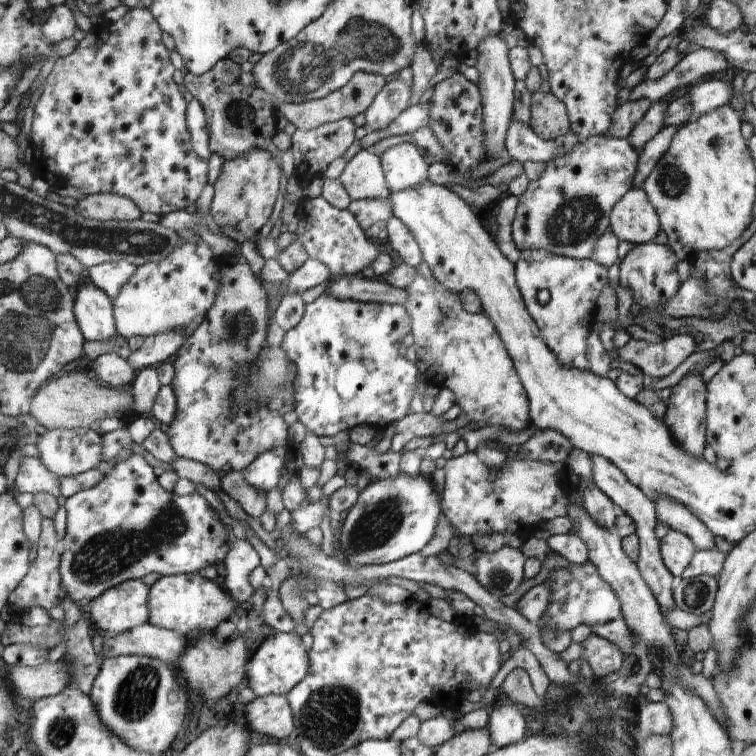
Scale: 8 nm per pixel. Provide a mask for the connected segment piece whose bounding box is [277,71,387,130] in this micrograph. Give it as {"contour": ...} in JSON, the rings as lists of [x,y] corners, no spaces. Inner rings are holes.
{"contour":[[[358,71],[342,87],[327,94],[321,99],[312,99],[303,103],[292,104],[277,102],[278,110],[292,122],[296,129],[312,130],[323,124],[337,121],[343,118],[353,119],[356,115],[364,114],[365,110],[372,104],[374,97],[383,89],[386,79],[382,75]]]}

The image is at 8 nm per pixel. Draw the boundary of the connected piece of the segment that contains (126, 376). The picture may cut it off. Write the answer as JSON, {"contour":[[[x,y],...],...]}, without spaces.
{"contour":[[[116,353],[100,355],[92,365],[98,380],[115,389],[130,386],[137,374],[130,363]]]}

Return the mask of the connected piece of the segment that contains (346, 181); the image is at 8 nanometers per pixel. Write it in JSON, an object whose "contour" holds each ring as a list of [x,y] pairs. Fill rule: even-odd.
{"contour":[[[362,149],[347,161],[339,179],[352,201],[386,199],[391,194],[380,157],[367,149]]]}

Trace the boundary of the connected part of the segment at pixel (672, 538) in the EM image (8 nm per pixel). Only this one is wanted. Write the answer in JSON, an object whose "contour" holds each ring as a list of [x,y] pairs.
{"contour":[[[669,529],[659,541],[663,563],[674,576],[680,577],[697,551],[695,543],[687,534],[674,529]]]}

